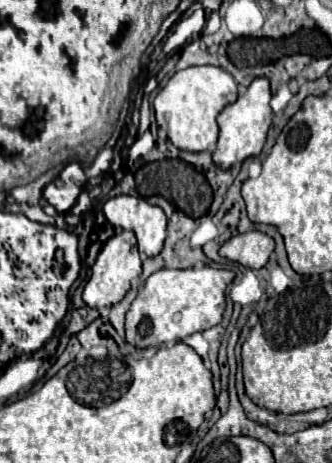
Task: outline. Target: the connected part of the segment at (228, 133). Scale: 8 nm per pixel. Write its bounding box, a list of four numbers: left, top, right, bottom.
[213,79,273,169]

